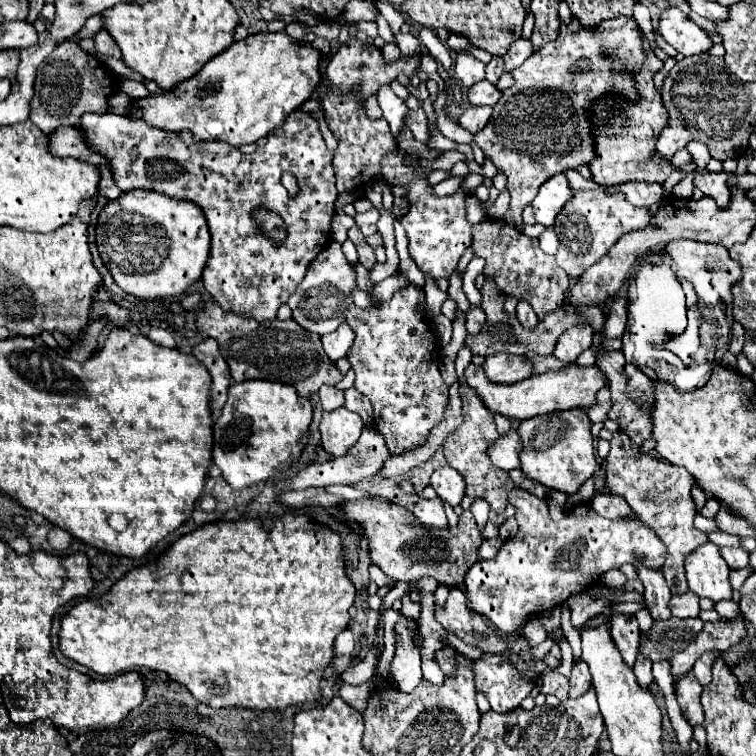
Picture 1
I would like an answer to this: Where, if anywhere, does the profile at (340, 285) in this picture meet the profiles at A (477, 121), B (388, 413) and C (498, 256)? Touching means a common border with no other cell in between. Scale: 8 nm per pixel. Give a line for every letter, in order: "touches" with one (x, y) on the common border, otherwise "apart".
A: apart
B: touches (344, 311)
C: apart

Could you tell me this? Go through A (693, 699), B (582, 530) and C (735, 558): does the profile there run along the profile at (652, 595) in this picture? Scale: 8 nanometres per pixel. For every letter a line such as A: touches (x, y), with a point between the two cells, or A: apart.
A: apart
B: touches (647, 564)
C: apart

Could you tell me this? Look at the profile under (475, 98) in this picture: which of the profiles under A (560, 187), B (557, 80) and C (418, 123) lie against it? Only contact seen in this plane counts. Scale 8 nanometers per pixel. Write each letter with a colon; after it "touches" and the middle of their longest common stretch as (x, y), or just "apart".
A: apart
B: touches (498, 100)
C: apart

